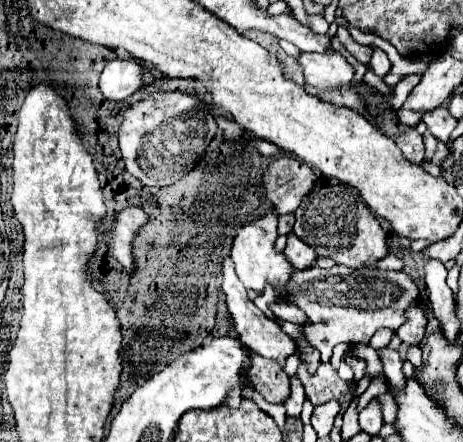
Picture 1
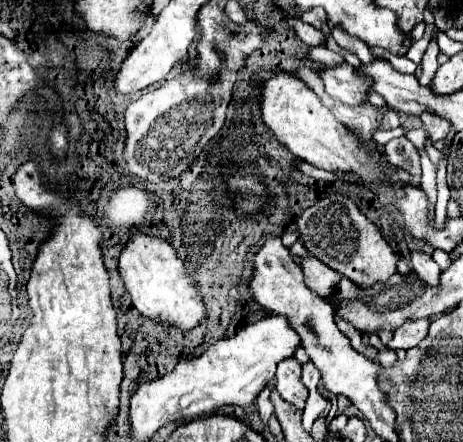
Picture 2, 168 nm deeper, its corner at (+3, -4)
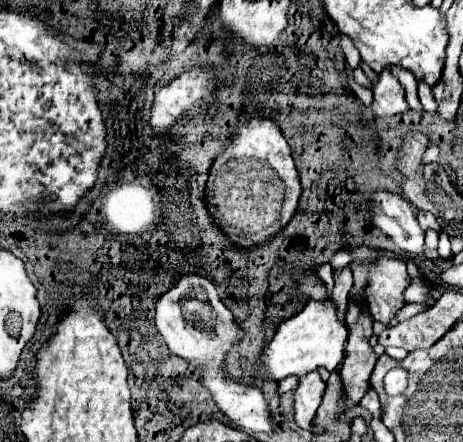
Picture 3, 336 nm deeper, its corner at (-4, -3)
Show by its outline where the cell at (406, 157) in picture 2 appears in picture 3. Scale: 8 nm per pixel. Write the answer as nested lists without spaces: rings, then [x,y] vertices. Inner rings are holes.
[[[419,211],[419,213],[417,213],[417,221],[419,221],[419,225],[421,225],[421,229],[423,229],[423,231],[433,229],[433,231],[441,233],[441,225],[439,225],[439,221],[437,221],[437,219],[435,219],[431,213]]]

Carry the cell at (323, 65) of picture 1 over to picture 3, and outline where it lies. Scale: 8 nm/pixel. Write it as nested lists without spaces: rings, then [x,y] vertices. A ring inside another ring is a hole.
[[[383,71],[383,75],[379,75],[379,81],[371,87],[371,91],[375,115],[391,117],[409,111],[409,105],[405,101],[405,89],[391,71]]]

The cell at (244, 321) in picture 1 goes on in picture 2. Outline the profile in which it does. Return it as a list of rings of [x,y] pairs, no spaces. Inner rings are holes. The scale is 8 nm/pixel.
[[[286,358],[278,364],[276,370],[276,390],[280,396],[294,404],[296,408],[304,408],[304,402],[308,398],[308,388],[300,382],[300,362],[294,358]]]

